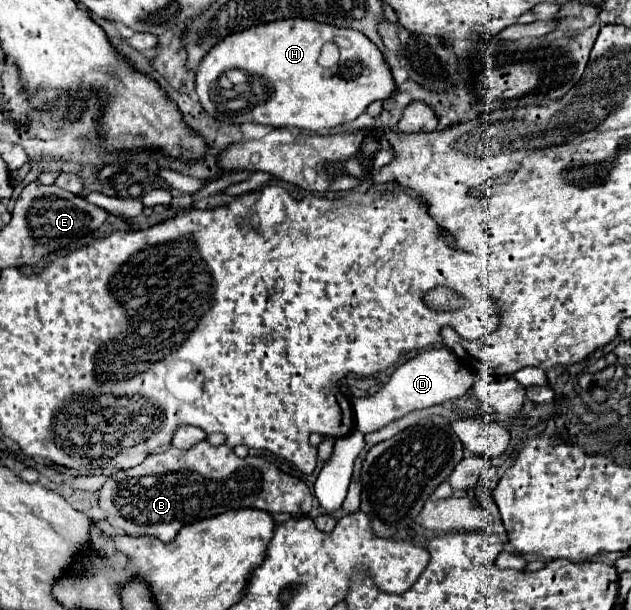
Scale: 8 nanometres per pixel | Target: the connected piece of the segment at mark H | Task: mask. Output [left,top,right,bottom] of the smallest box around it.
[196,19,392,133]

